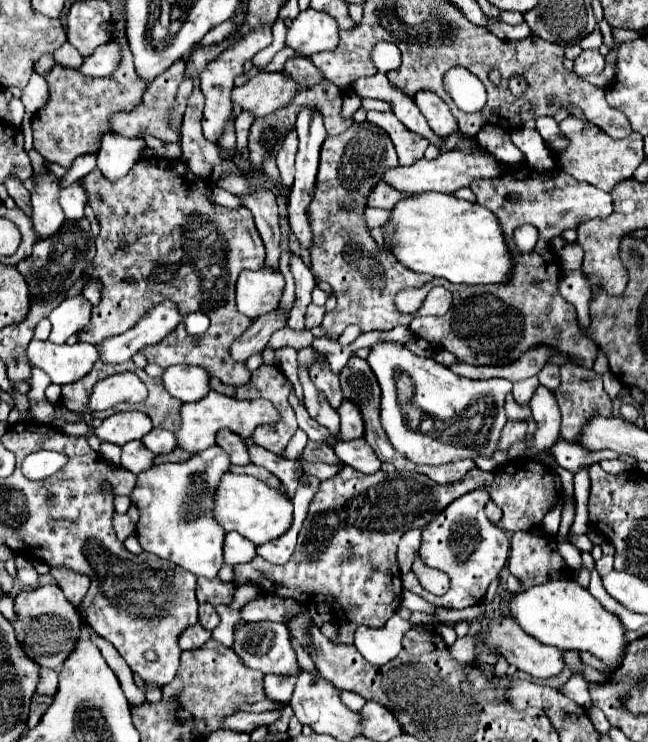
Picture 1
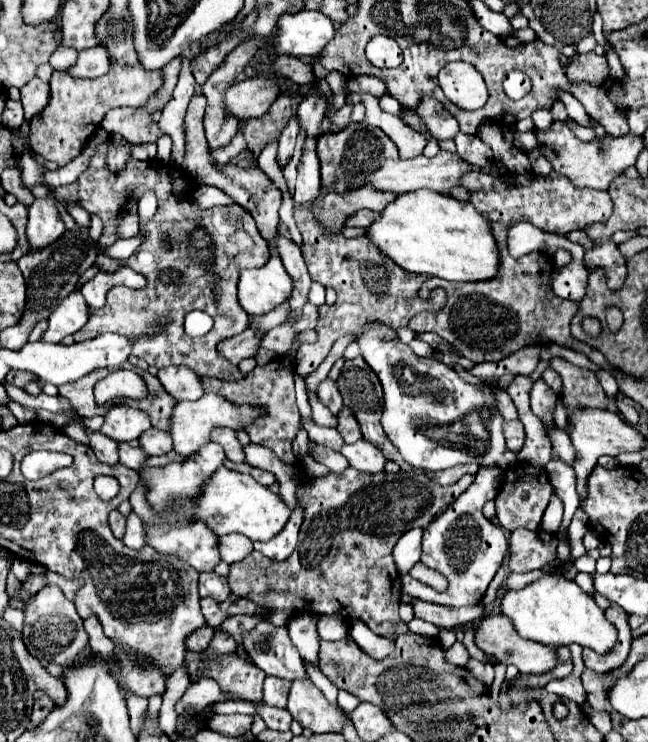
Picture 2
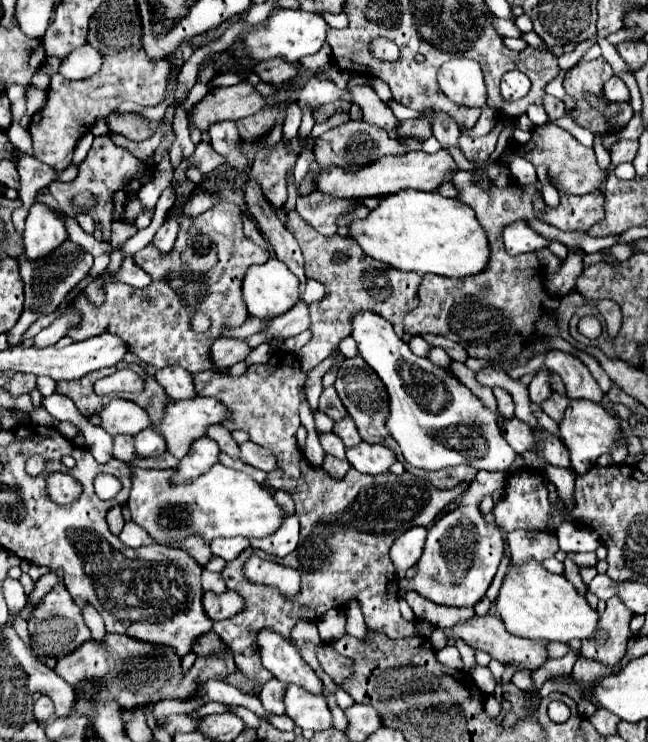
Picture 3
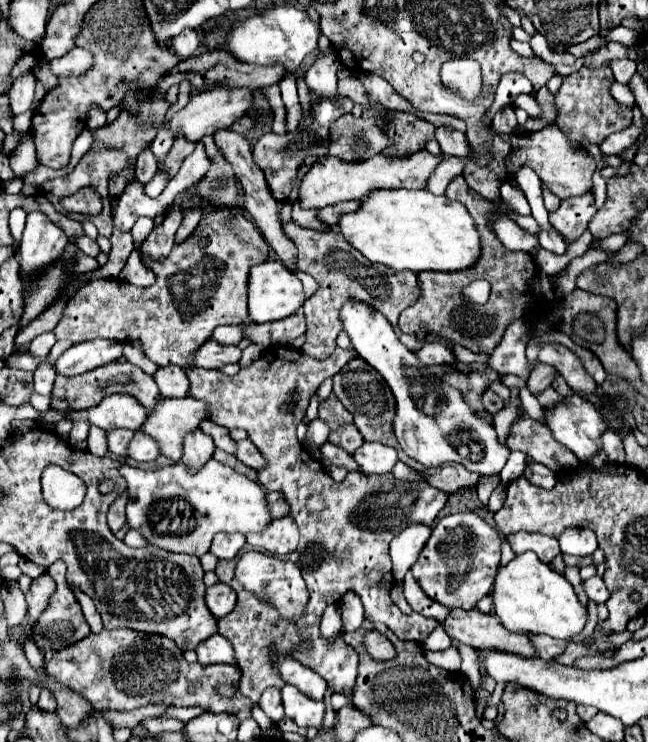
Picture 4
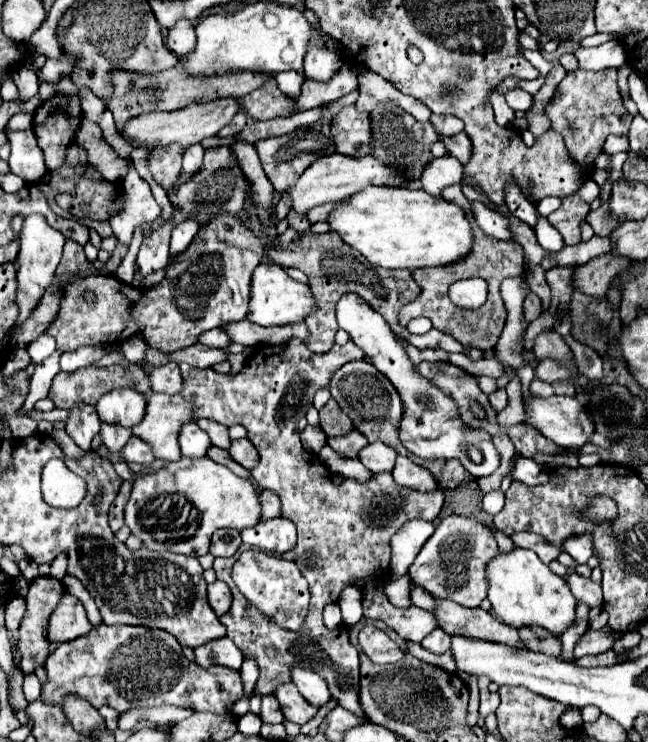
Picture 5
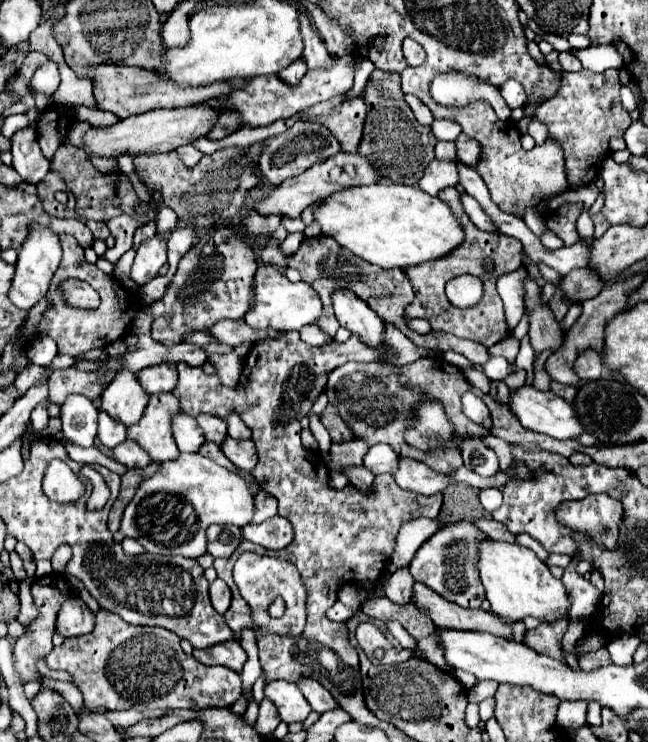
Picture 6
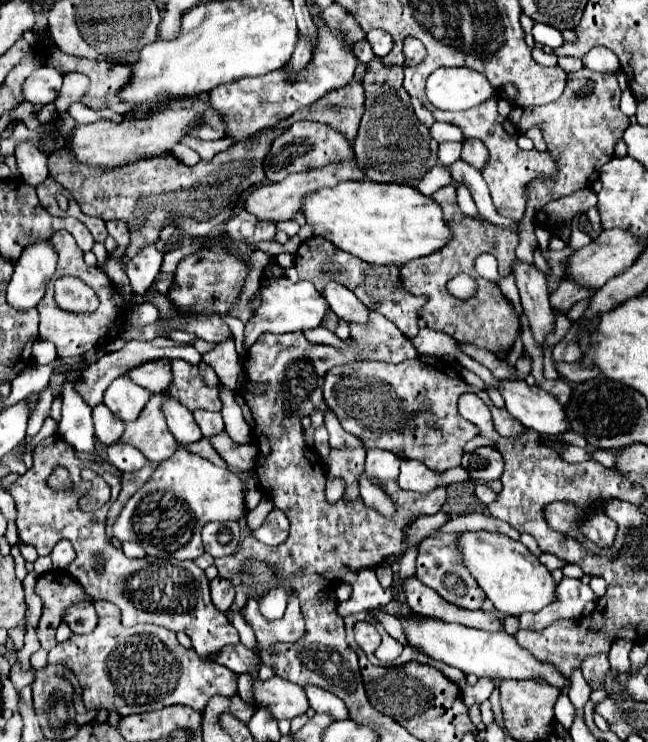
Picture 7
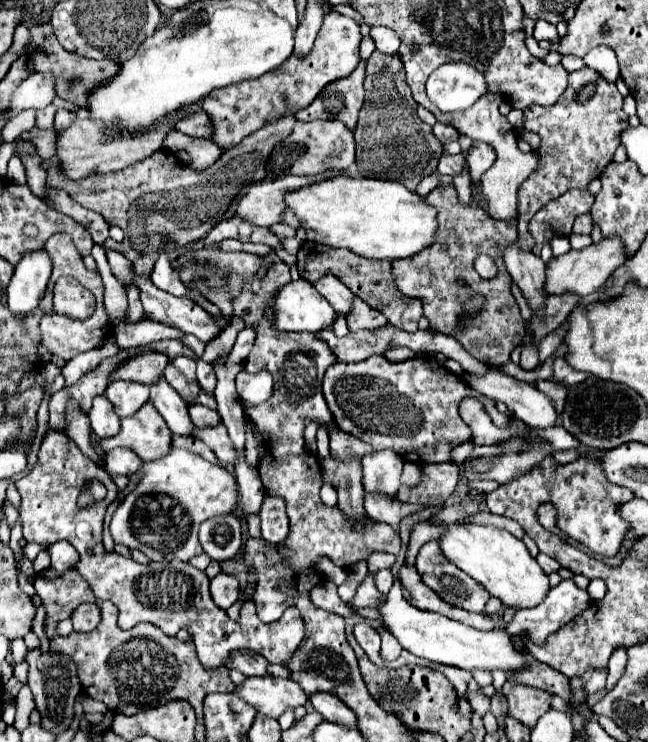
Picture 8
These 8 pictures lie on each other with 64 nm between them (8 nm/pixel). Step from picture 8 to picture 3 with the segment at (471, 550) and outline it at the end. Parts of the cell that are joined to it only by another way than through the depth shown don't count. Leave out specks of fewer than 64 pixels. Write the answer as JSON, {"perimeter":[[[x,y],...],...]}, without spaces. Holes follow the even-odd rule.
{"perimeter":[[[536,560],[508,566],[496,598],[496,610],[508,632],[532,640],[556,640],[568,644],[574,638],[590,638],[598,628],[598,612],[588,606],[586,598],[582,598],[564,576],[548,572]]]}

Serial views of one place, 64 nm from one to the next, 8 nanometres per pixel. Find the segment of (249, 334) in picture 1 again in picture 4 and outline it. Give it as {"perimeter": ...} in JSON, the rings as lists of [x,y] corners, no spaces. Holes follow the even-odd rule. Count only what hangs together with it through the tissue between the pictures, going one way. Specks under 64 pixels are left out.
{"perimeter":[[[208,340],[196,350],[196,356],[192,356],[192,360],[200,368],[220,368],[224,364],[238,362],[240,356],[242,350],[238,350],[236,346],[222,346],[216,344],[214,340]]]}

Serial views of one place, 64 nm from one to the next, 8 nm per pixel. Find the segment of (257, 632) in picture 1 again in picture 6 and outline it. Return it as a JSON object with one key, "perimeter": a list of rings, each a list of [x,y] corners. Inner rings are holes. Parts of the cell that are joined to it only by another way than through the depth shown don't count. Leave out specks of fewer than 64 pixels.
{"perimeter":[[[302,678],[302,680],[298,682],[298,686],[300,686],[304,698],[310,702],[310,706],[312,706],[314,712],[322,714],[322,712],[340,708],[340,704],[336,704],[336,700],[332,700],[332,694],[330,694],[324,686],[320,686],[316,680],[312,680],[312,678]]]}

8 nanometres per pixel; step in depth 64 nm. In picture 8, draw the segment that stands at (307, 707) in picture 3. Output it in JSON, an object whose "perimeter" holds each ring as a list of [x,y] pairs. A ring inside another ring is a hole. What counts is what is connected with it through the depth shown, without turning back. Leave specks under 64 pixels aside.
{"perimeter":[[[252,676],[234,688],[234,696],[240,696],[246,704],[252,704],[256,712],[278,718],[286,708],[304,706],[308,696],[294,680],[272,678],[272,676]]]}

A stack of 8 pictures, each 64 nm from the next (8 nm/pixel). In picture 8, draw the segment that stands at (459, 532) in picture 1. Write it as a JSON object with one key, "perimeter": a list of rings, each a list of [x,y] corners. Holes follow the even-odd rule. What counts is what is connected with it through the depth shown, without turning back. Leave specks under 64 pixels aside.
{"perimeter":[[[430,540],[426,542],[418,556],[416,556],[416,570],[418,574],[422,576],[424,584],[430,586],[444,602],[456,606],[456,608],[462,608],[462,610],[468,610],[468,612],[484,612],[484,606],[486,602],[490,600],[488,596],[488,590],[482,586],[482,584],[476,584],[476,580],[472,580],[466,572],[462,572],[458,566],[454,566],[452,562],[448,562],[440,548],[438,548],[438,542],[436,540]]]}

